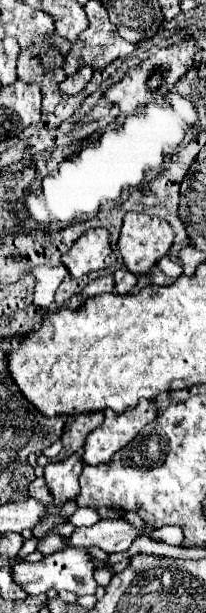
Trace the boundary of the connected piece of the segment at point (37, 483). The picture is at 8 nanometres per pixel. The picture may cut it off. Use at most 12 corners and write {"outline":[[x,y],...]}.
{"outline":[[35,478],[29,484],[29,496],[43,506],[51,506],[51,494],[45,480]]}

